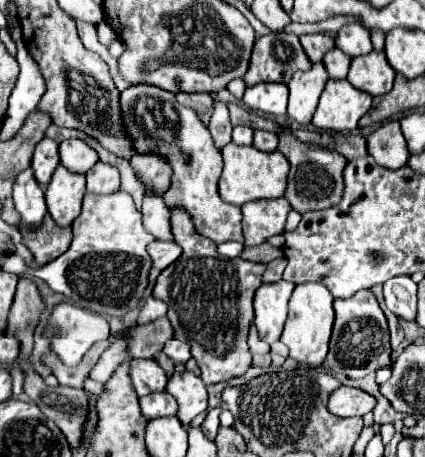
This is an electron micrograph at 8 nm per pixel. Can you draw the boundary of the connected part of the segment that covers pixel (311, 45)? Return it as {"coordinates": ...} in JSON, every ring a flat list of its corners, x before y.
{"coordinates":[[305,34,299,40,301,40,301,44,303,44,311,62,321,62,323,54,335,46,333,38,327,36,327,34]]}

